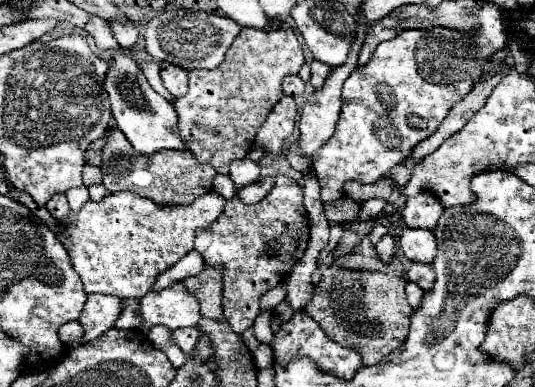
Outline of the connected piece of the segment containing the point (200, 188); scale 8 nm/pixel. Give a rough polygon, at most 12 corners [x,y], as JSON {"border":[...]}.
{"border":[[118,128],[102,148],[108,192],[190,204],[212,166],[188,150],[136,154]]}

